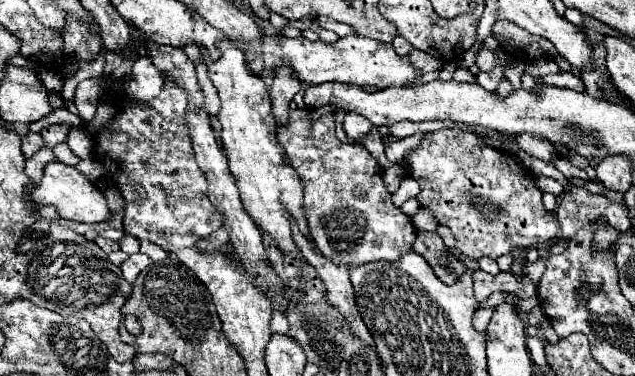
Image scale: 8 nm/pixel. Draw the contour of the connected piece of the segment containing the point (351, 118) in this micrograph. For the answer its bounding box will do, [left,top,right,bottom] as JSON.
[343,112,371,140]

